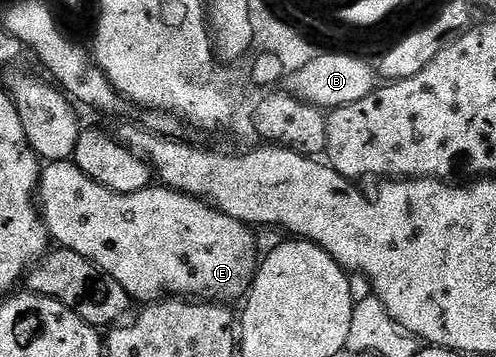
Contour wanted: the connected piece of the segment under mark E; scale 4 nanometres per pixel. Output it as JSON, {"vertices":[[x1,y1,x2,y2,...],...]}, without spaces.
{"vertices":[[72,160,51,162,41,171,36,201,50,239,60,249,91,260,107,276,119,280,134,303,148,304,170,296,184,296,189,300,233,304,236,298,241,300,248,295,257,274,259,253,254,227,227,216,208,202,167,186,150,184,146,190,120,194,91,180]]}

